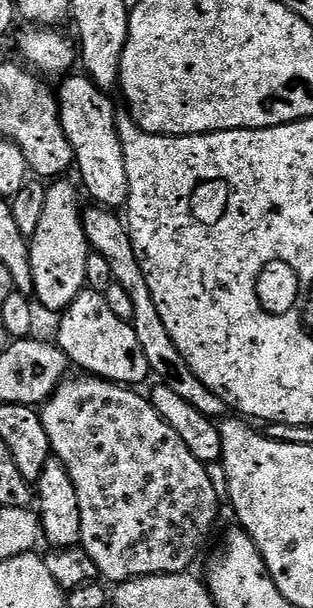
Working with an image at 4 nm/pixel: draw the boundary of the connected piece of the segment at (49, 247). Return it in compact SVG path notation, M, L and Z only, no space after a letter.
M60 179L47 186L46 207L42 211L42 219L38 223L38 231L30 239L32 250L30 251L30 267L34 279L35 300L45 305L53 315L68 309L70 303L86 286L86 259L90 252L90 246L84 230L82 216L82 193L68 182L68 179Z

